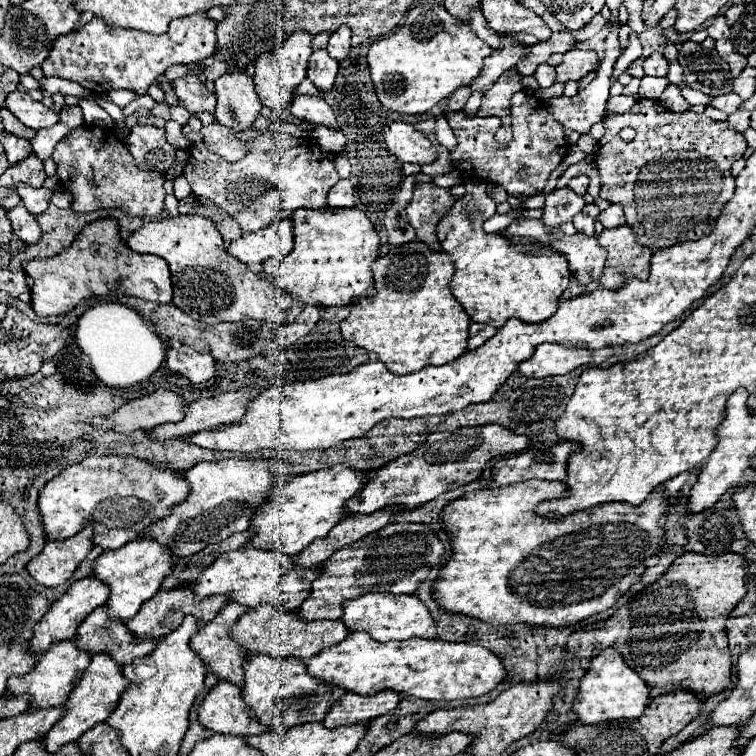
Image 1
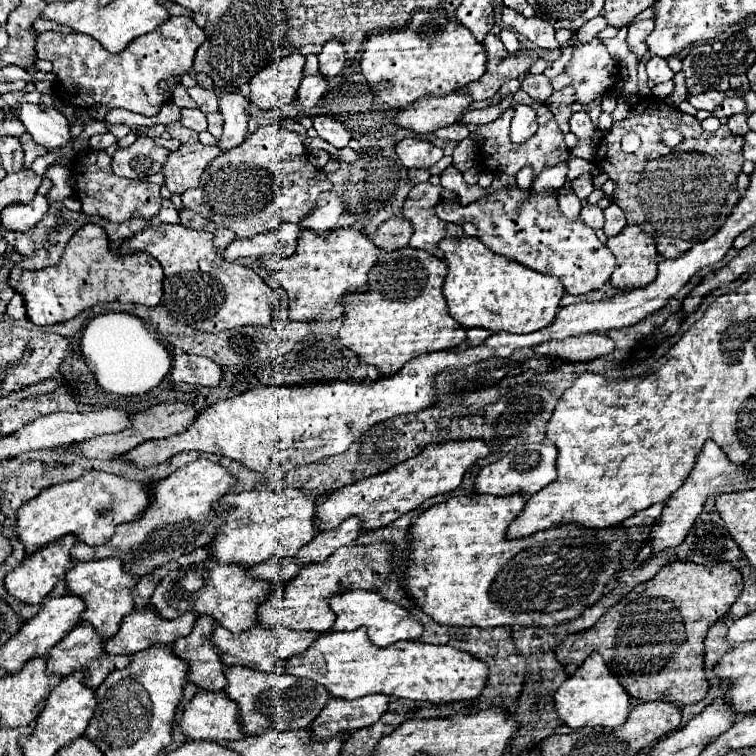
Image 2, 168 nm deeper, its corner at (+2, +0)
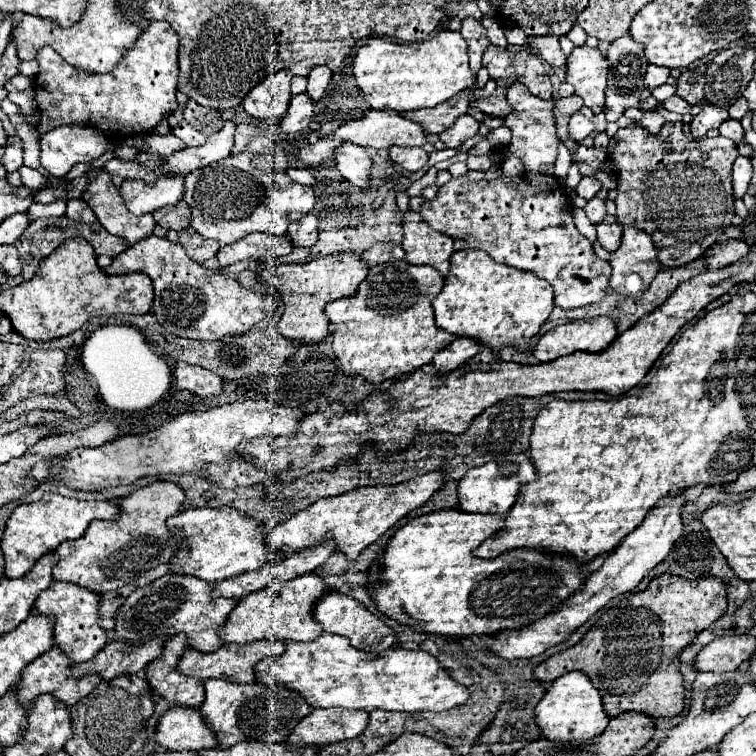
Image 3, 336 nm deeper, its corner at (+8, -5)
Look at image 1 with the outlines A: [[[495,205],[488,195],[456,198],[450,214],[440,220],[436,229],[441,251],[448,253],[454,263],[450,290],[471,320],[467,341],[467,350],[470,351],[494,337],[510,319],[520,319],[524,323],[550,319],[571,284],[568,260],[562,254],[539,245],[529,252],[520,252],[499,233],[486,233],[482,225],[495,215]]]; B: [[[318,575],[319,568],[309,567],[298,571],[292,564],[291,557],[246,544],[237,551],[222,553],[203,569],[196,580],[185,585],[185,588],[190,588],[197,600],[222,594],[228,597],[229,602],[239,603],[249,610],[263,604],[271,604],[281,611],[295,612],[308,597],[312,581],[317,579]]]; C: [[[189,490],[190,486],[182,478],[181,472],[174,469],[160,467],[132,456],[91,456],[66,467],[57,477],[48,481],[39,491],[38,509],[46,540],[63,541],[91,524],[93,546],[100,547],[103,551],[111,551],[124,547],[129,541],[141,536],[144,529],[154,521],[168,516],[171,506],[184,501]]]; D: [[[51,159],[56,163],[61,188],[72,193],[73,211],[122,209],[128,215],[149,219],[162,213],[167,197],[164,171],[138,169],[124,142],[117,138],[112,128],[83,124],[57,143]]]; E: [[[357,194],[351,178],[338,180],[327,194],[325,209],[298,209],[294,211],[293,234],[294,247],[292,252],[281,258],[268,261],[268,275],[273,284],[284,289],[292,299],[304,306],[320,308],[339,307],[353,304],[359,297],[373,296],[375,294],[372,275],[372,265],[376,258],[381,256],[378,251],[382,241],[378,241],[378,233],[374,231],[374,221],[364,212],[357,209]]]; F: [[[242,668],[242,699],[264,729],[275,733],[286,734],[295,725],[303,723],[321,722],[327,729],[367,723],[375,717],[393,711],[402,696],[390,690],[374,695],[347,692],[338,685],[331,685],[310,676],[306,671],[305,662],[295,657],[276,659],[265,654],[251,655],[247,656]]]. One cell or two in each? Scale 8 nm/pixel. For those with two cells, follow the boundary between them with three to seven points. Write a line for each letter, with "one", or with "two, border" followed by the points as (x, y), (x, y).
A: two, border (471, 322), (491, 324), (496, 330)
B: one
C: one
D: one
E: two, border (355, 207), (340, 208), (325, 209)
F: two, border (346, 692), (330, 707), (321, 722)

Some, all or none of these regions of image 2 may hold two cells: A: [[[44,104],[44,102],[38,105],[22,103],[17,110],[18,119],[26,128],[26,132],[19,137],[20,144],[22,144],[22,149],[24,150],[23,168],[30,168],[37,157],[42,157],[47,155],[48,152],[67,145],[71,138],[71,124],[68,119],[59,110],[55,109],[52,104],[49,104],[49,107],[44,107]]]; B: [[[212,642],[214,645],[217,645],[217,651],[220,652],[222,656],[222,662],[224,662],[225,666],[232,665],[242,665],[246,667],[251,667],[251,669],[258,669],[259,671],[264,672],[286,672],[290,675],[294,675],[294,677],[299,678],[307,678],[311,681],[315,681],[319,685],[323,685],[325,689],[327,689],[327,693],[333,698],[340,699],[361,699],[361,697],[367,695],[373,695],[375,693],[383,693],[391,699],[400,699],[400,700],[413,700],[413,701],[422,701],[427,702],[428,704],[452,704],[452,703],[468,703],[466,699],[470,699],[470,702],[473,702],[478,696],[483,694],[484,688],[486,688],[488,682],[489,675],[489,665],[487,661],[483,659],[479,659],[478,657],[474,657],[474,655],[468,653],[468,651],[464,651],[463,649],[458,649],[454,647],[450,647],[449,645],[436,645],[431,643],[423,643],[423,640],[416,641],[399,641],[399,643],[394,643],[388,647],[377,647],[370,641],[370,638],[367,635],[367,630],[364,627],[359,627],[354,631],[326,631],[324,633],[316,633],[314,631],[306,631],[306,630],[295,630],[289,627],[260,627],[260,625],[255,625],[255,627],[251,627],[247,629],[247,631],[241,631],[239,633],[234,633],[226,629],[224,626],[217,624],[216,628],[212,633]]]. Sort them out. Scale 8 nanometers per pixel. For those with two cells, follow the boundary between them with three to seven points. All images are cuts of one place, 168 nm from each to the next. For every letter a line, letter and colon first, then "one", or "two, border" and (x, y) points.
A: two, border (27, 131), (31, 138), (41, 144), (47, 152)
B: two, border (320, 635), (303, 652), (293, 654), (280, 670)

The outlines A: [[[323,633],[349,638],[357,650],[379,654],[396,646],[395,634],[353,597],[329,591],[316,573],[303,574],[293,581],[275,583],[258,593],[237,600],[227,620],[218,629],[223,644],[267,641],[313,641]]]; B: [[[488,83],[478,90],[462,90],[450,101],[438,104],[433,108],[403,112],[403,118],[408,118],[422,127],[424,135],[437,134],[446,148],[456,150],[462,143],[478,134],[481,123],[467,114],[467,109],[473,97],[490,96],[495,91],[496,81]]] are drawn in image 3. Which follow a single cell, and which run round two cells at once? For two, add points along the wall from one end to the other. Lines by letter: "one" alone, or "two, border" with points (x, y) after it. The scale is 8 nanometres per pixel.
A: two, border (329, 592), (324, 593), (312, 608), (312, 617), (324, 632)
B: two, border (466, 113), (459, 115), (440, 134)

